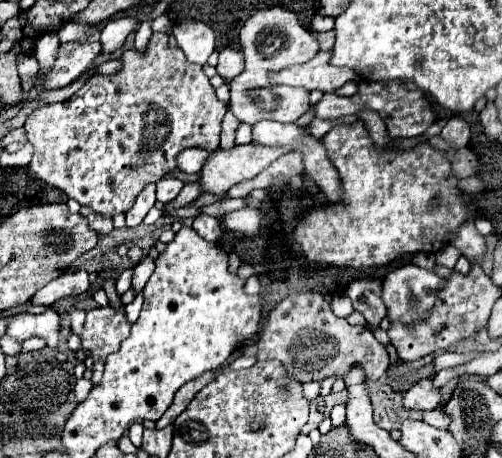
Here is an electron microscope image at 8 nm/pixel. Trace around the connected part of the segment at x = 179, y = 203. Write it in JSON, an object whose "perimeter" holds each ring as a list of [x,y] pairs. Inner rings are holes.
{"perimeter":[[[195,182],[195,184],[185,184],[183,190],[181,190],[181,194],[165,208],[165,212],[171,212],[171,210],[175,210],[175,208],[183,208],[183,206],[191,204],[199,194],[201,194],[201,186],[199,186],[197,182]]]}

